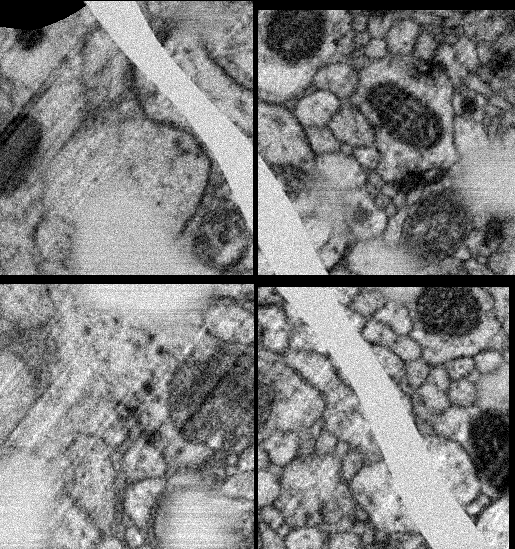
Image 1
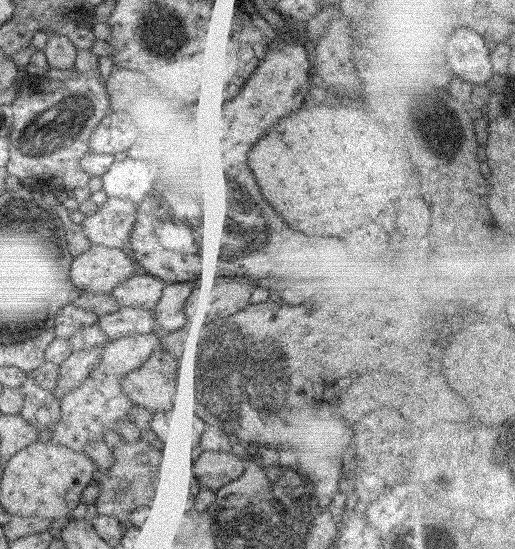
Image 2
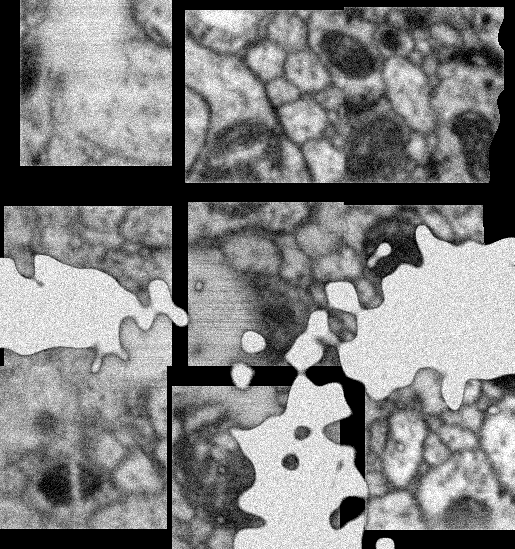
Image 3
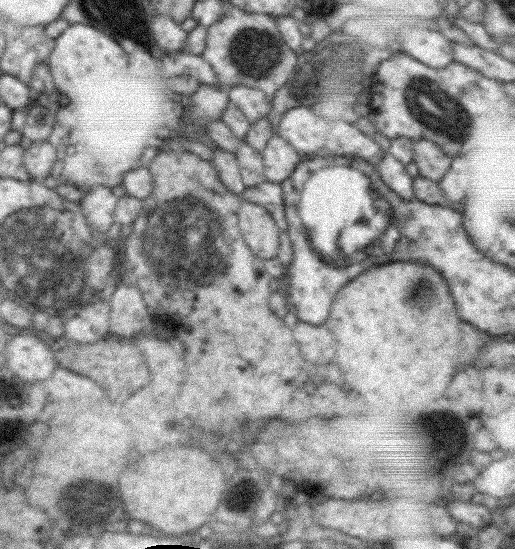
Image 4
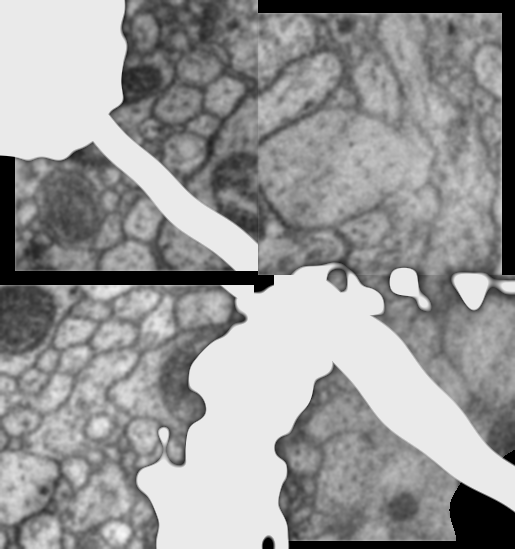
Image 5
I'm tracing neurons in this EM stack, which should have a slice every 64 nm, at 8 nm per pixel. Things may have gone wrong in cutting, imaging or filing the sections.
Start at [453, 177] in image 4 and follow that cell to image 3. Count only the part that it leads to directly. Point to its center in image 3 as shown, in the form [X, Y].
[266, 62]

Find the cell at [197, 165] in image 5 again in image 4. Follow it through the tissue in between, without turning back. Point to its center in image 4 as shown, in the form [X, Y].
[394, 175]

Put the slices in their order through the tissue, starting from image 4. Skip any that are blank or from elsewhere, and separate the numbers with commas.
4, 1, 2, 3, 5

